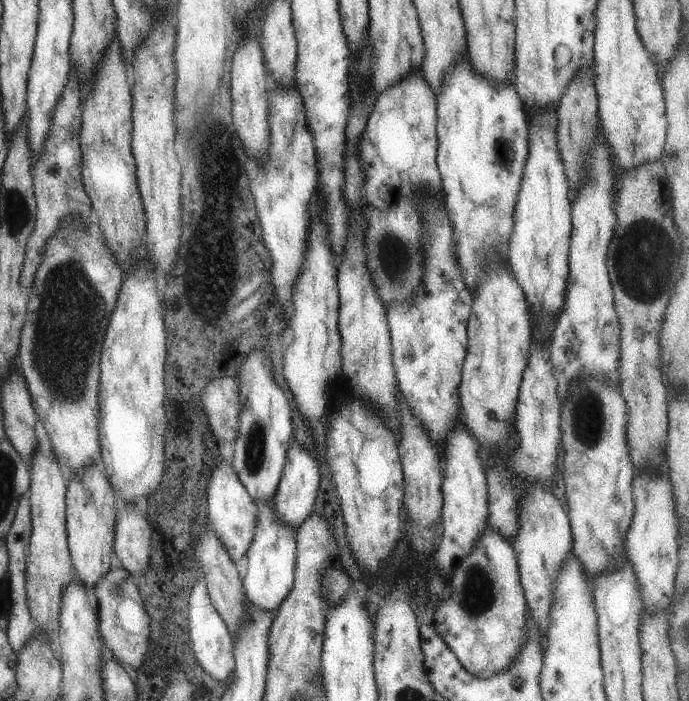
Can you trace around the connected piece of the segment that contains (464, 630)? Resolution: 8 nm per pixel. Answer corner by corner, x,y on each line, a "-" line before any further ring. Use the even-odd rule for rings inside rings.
486,524
472,551
455,567
443,599
436,610
431,612
432,617
427,623
431,624
444,644
453,651
461,666
477,679
487,679
510,667
527,636
524,625
526,602
511,543
498,532
491,531

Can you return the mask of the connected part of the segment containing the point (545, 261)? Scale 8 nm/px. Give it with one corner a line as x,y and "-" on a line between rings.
525,108
527,118
527,160
512,210
512,231
508,240
508,270
519,283
528,304
532,338
543,343
552,333
564,303
568,277
568,244
571,232
568,182
556,145
555,111

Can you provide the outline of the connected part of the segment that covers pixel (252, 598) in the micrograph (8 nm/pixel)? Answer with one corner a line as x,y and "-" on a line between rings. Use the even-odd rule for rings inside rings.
255,498
255,528
251,544
246,552
247,568
242,578
245,598
262,611
275,611
289,594
294,583
294,562
296,553
296,529
283,522
275,512
275,498

